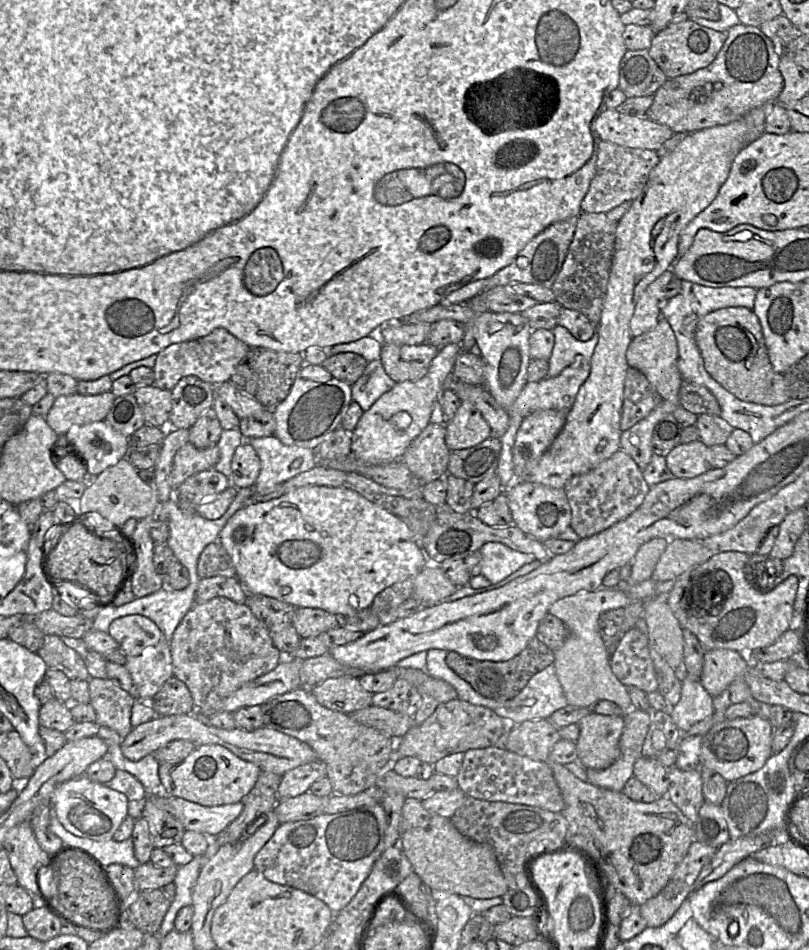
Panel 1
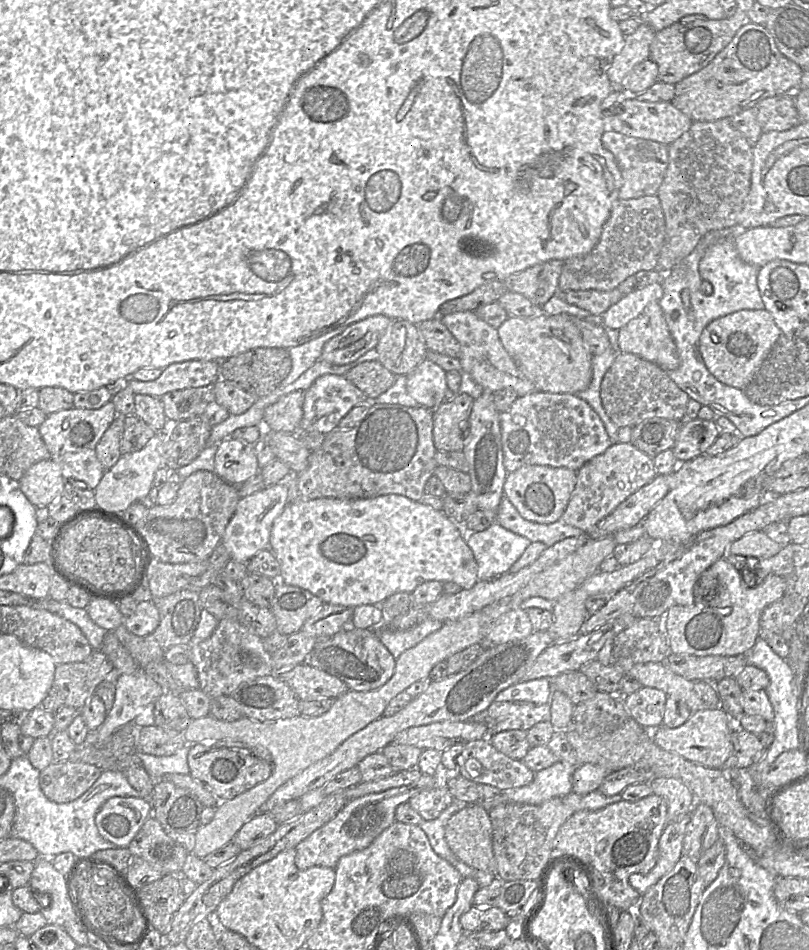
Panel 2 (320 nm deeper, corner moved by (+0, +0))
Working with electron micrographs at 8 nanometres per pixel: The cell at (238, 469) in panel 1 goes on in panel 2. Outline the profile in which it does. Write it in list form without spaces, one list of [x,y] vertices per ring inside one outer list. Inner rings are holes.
[[[233,437],[225,438],[219,443],[214,473],[222,480],[240,486],[259,471],[254,444]]]

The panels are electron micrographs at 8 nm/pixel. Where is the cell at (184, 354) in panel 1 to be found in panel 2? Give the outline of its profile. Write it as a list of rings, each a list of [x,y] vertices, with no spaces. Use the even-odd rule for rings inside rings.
[[[188,360],[183,362],[172,363],[163,369],[161,375],[152,381],[138,381],[128,379],[122,387],[127,387],[134,394],[144,394],[153,397],[161,398],[164,394],[174,390],[182,390],[186,388],[207,388],[220,379],[220,362],[203,361],[203,360]]]

